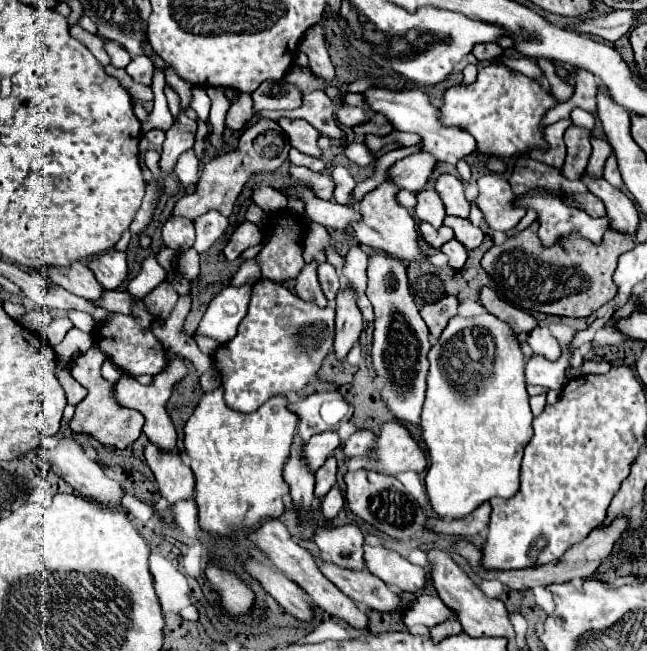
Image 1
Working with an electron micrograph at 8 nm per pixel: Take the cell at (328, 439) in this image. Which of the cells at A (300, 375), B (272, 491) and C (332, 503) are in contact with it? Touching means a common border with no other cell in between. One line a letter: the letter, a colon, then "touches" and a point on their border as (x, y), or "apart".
A: apart
B: touches (306, 459)
C: apart

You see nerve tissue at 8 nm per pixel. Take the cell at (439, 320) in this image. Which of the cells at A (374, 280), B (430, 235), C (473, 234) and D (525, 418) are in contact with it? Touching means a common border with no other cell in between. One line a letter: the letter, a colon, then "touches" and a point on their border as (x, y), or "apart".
A: touches (424, 321)
B: apart
C: apart
D: touches (446, 326)

